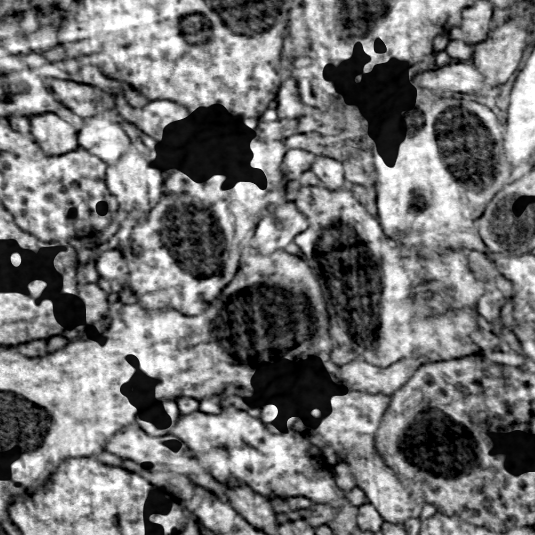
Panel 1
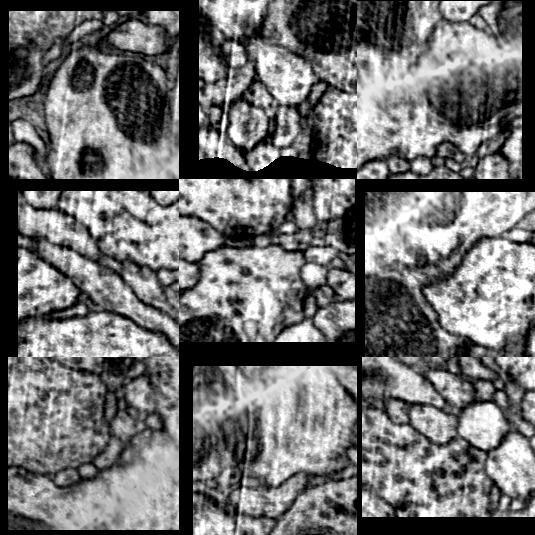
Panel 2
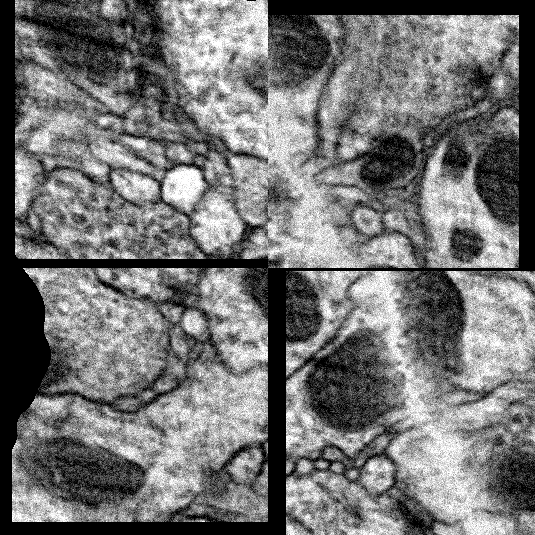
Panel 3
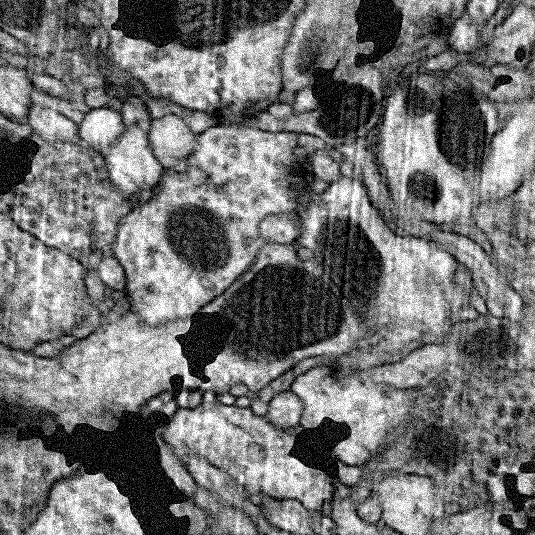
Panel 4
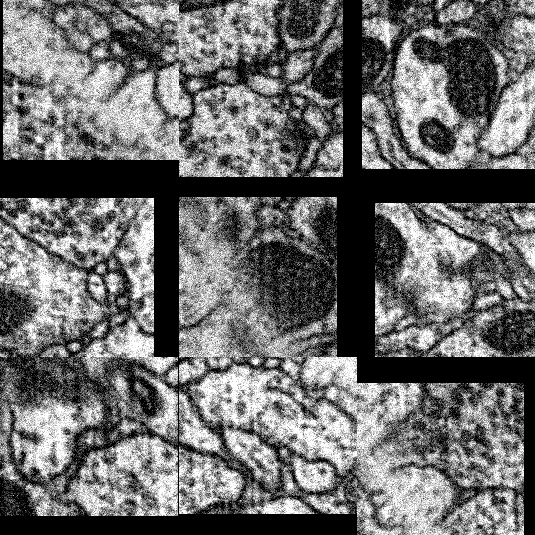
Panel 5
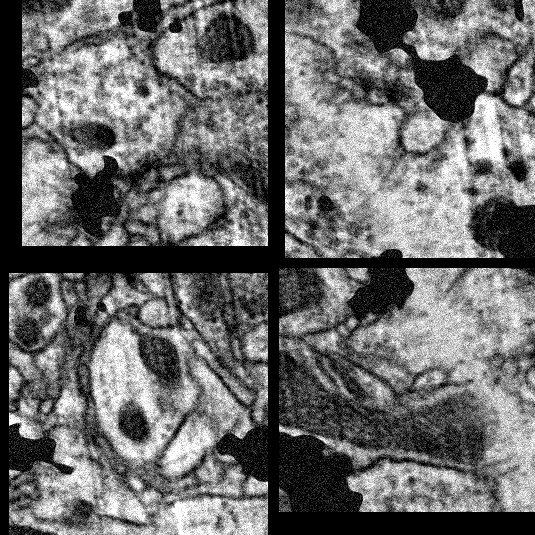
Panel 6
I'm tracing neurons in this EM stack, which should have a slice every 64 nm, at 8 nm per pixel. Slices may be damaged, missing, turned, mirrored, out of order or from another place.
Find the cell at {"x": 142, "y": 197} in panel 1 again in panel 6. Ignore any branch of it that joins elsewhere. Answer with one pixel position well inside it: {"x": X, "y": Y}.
{"x": 375, "y": 129}

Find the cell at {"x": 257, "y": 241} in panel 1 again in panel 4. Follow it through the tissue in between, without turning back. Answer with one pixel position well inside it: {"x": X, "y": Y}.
{"x": 278, "y": 229}

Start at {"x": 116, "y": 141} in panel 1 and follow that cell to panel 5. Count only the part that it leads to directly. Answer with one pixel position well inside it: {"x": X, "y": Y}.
{"x": 108, "y": 76}

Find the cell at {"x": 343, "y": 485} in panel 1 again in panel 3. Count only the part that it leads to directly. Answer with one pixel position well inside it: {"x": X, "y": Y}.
{"x": 448, "y": 534}

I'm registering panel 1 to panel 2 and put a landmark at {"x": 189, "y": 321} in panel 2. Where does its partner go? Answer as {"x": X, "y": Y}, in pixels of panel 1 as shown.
{"x": 172, "y": 205}

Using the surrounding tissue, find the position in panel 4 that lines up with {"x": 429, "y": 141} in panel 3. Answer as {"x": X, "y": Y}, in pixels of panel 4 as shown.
{"x": 388, "y": 92}

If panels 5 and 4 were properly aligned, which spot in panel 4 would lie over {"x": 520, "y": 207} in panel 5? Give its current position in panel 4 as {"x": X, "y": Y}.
{"x": 495, "y": 222}

